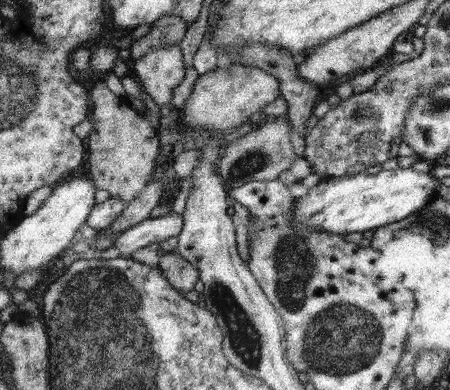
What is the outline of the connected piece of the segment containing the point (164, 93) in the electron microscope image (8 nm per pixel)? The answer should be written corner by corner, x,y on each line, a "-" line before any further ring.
179,43
151,48
149,53
133,61
132,70
144,92
158,106
172,106
172,92
184,80
185,67

